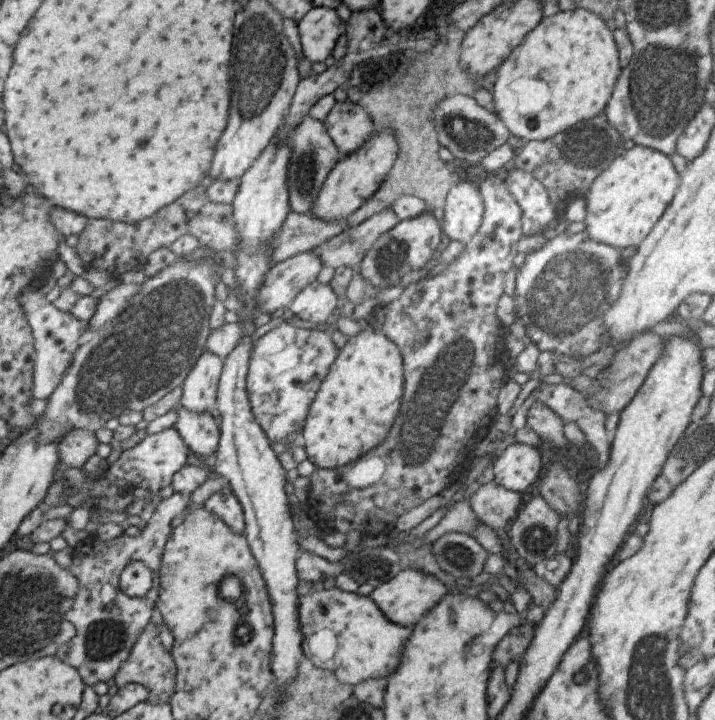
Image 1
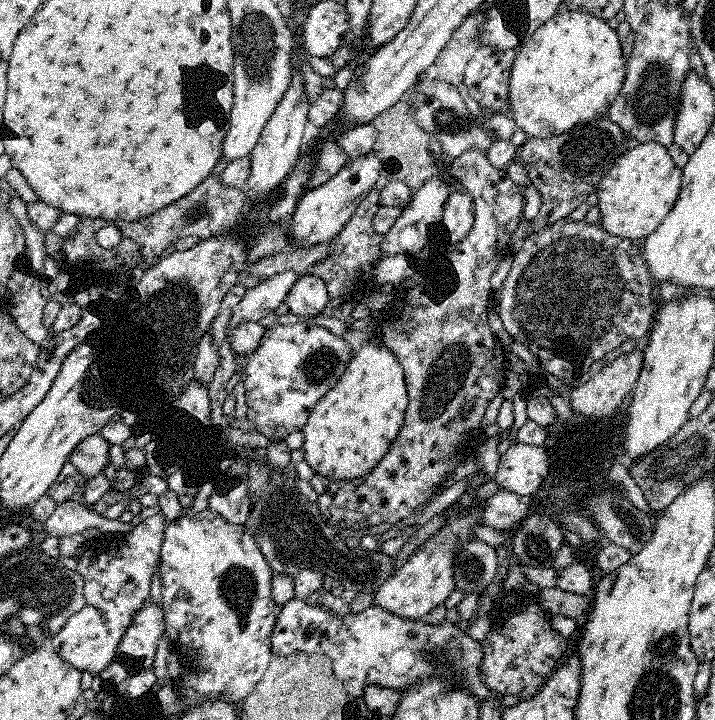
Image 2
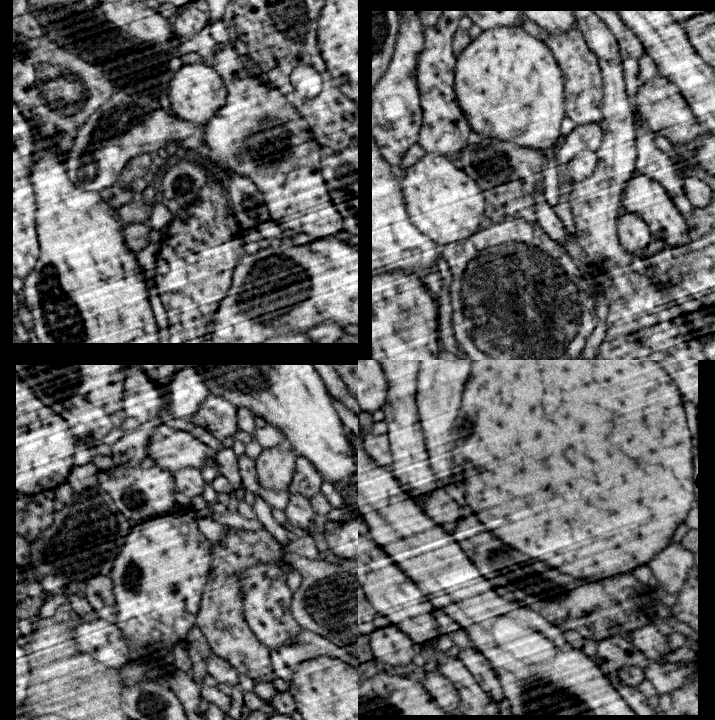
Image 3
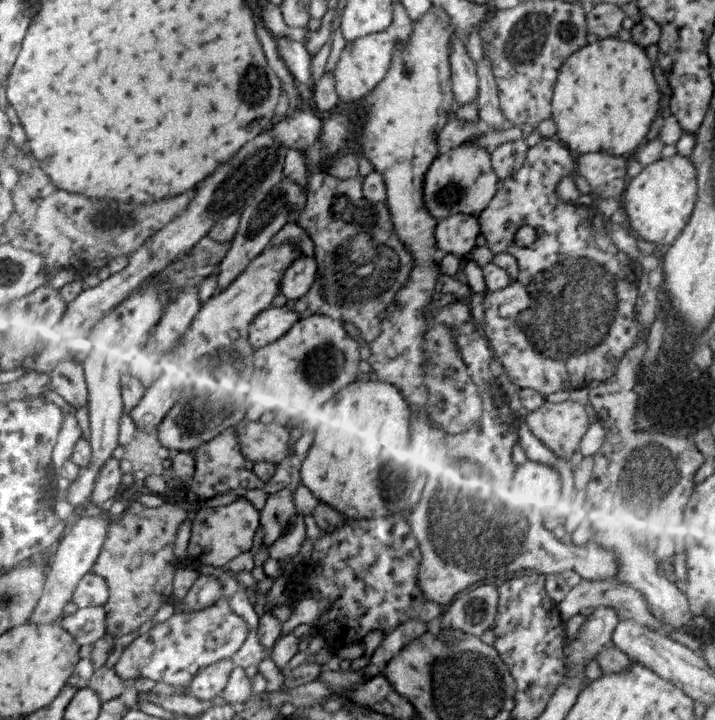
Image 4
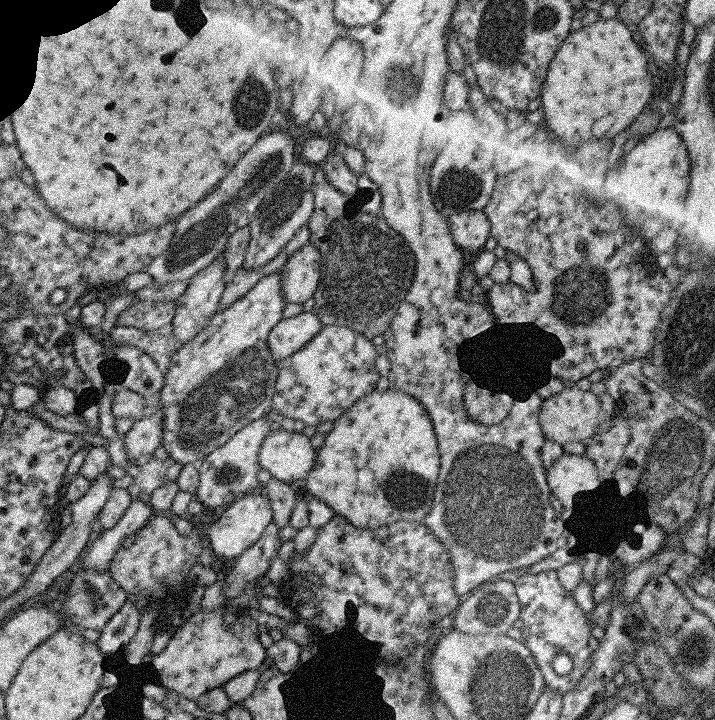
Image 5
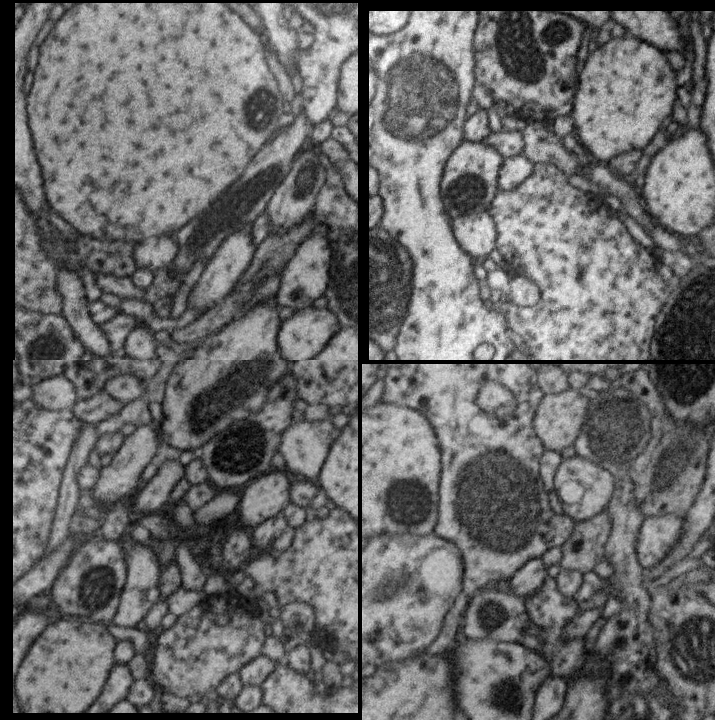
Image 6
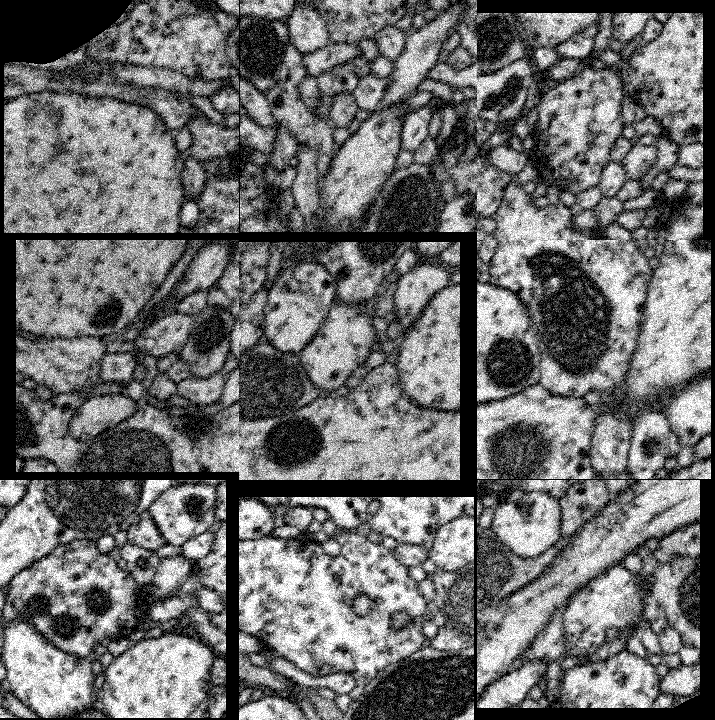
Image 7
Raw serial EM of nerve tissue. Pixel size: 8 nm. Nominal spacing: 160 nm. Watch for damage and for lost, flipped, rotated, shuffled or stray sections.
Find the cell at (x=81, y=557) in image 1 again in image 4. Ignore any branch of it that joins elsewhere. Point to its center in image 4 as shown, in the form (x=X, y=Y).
(x=90, y=592)

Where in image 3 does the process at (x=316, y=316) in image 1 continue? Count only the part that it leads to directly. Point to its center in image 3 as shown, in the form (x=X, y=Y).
(x=390, y=645)

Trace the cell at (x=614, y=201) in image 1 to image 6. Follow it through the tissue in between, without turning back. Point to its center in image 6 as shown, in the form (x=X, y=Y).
(x=681, y=187)

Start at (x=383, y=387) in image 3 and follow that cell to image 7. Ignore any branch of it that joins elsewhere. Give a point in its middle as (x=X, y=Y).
(x=8, y=485)

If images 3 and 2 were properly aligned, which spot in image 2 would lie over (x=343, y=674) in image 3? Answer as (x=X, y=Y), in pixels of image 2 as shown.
(x=29, y=670)

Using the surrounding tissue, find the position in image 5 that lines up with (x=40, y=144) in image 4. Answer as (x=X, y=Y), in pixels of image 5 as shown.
(x=40, y=172)

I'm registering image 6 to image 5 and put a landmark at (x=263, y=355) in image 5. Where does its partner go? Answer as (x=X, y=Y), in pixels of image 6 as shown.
(x=271, y=356)

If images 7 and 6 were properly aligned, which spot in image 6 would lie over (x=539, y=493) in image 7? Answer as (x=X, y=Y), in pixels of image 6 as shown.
(x=556, y=513)

